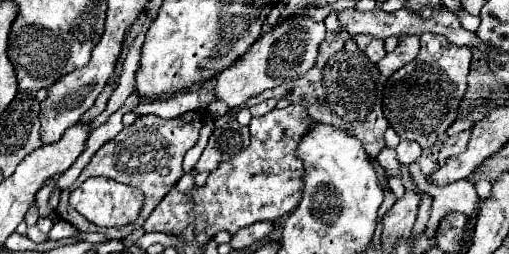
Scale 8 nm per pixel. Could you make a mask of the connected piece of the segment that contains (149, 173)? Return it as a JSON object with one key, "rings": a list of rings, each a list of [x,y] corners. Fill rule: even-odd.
{"rings":[[[193,110],[193,112],[185,112],[177,118],[171,118],[171,120],[163,120],[155,114],[147,114],[147,116],[137,116],[137,120],[123,128],[113,140],[105,142],[97,154],[91,158],[91,162],[83,168],[81,176],[77,178],[77,182],[63,190],[61,192],[61,200],[59,200],[59,208],[57,208],[57,214],[59,218],[71,222],[77,230],[83,230],[83,232],[101,232],[101,234],[107,234],[107,238],[125,238],[127,234],[131,234],[135,228],[141,228],[143,226],[143,220],[149,218],[149,214],[153,212],[153,208],[167,196],[167,192],[177,184],[177,180],[183,176],[183,156],[189,148],[195,146],[197,138],[199,138],[199,130],[203,128],[205,124],[205,116],[201,110]],[[91,176],[109,176],[111,180],[117,180],[117,182],[127,182],[127,184],[135,184],[137,188],[143,190],[145,194],[145,204],[143,204],[143,210],[141,210],[141,216],[137,218],[135,224],[129,224],[129,226],[123,226],[123,228],[99,228],[99,226],[93,226],[85,216],[81,216],[79,212],[75,212],[69,202],[67,202],[67,196],[71,190],[77,188],[77,184],[81,184],[83,180],[91,178]]]}

